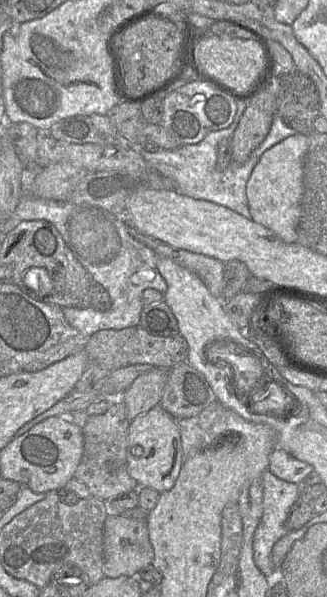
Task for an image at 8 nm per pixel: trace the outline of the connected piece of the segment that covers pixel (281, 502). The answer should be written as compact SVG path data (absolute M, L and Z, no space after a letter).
M269 469L262 474L263 514L255 530L253 538L253 558L260 571L270 579L276 579L278 570L275 567L271 553L274 544L289 530L287 520L290 510L299 498L301 484L291 483L275 476Z

